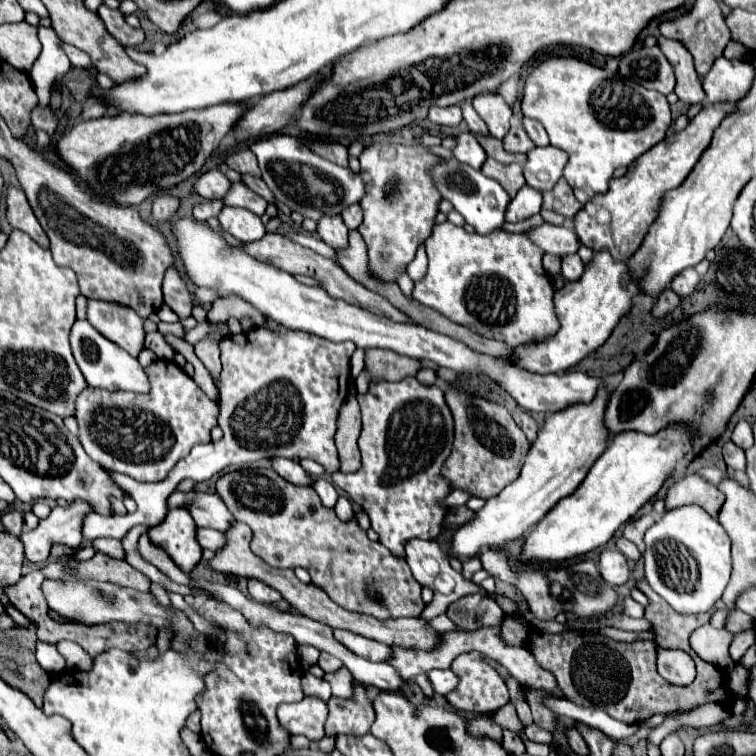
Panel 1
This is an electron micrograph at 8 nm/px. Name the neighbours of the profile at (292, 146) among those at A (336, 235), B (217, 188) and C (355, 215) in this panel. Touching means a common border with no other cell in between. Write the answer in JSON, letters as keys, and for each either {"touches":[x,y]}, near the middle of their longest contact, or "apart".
{"A":{"touches":[328,215]},"B":"apart","C":{"touches":[347,205]}}

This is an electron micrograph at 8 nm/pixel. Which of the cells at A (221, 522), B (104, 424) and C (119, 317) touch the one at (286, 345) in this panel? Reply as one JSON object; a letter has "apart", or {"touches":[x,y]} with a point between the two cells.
{"A":{"touches":[169,497]},"B":{"touches":[166,474]},"C":"apart"}

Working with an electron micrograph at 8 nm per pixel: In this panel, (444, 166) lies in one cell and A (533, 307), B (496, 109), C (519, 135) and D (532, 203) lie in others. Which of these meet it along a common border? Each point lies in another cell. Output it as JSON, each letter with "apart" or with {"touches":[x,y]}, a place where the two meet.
{"A":{"touches":[486,234]},"B":"apart","C":"apart","D":{"touches":[506,208]}}

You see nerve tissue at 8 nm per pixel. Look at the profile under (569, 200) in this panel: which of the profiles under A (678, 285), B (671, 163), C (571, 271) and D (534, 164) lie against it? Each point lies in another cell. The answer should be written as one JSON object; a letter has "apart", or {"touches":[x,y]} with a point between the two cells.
{"A":"apart","B":{"touches":[577,213]},"C":"apart","D":{"touches":[553,185]}}

